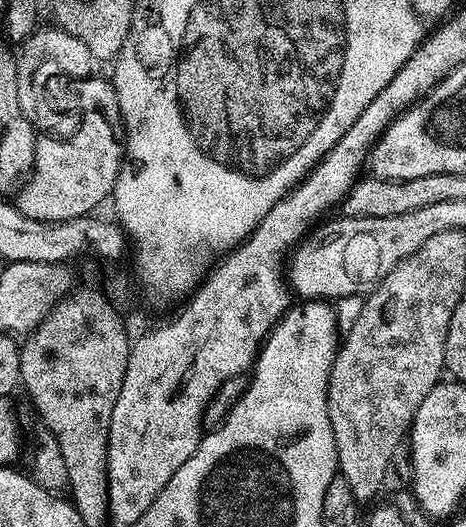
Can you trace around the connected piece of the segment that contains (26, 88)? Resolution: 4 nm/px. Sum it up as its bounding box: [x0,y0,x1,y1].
[16,26,95,134]

